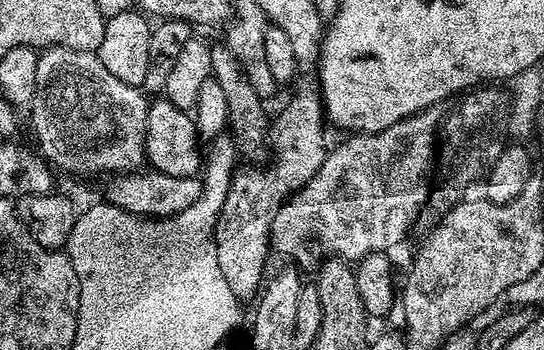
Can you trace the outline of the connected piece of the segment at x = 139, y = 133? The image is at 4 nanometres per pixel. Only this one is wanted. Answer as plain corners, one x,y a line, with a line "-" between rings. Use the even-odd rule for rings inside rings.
56,47
44,50
37,58
35,83
37,86
35,87
35,95
31,102
31,110
33,109
33,133
37,136
38,146
36,145
36,148
41,156
53,166
54,170
61,172
62,169
63,172
74,173
77,177
97,177
100,173
109,173
105,175
132,173
140,170
146,164
145,124
147,123
150,102
147,100
146,94
138,86
123,83
123,79
115,79
115,75
111,75
111,71
107,71
107,67
103,67
103,63
98,59
96,52
84,53
74,49
59,49

